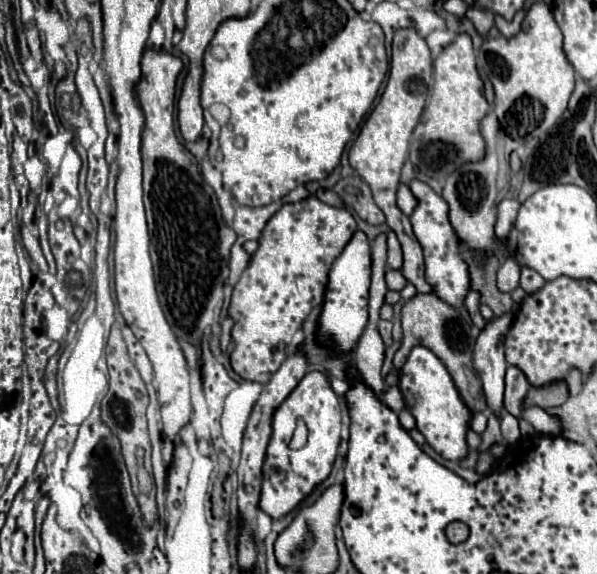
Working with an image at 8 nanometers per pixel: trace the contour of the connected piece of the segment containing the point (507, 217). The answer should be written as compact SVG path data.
M504 198L498 206L498 220L496 220L496 236L500 240L506 240L514 220L516 220L516 214L518 214L518 208L520 208L520 202L516 198Z

